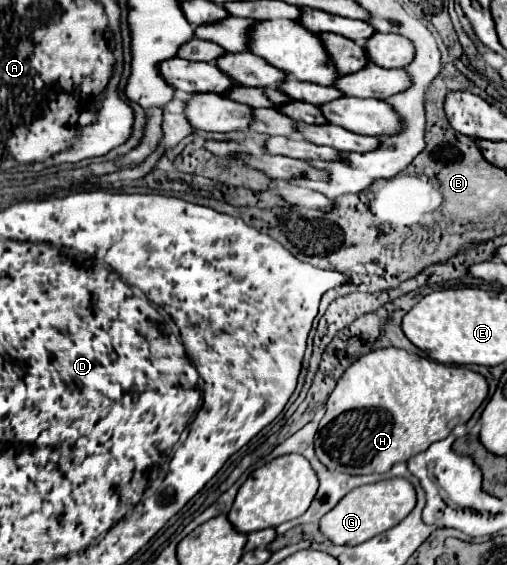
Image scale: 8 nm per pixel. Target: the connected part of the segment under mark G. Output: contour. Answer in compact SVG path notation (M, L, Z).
M392 478L392 480L380 480L376 484L366 484L360 488L350 490L332 512L326 512L324 518L320 518L320 532L332 540L334 544L362 544L364 540L374 538L376 534L382 534L402 522L412 508L416 506L416 492L412 484L404 478Z

